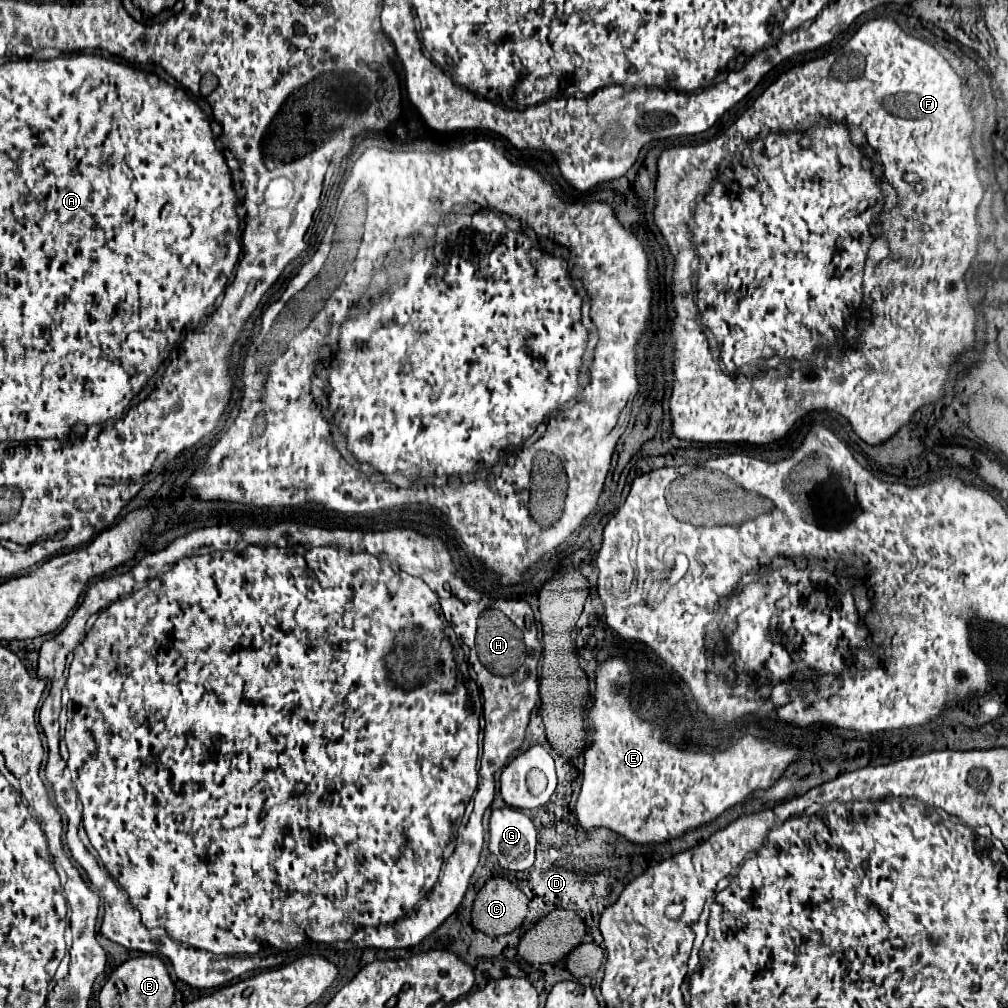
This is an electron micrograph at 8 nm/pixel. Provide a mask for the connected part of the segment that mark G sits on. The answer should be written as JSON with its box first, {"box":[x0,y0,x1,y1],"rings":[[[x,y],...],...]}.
{"box":[490,807,536,871],"rings":[[[514,807],[494,809],[490,817],[490,853],[496,855],[500,867],[510,871],[526,871],[534,863],[534,847],[536,847],[536,827],[522,811]]]}

